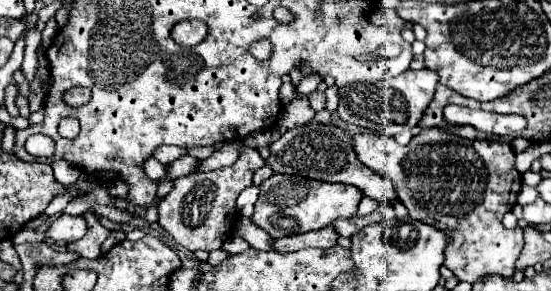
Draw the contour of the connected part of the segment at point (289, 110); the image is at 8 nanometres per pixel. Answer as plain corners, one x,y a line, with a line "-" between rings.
292,99
288,105
284,105
278,123
284,125
284,129
294,129
298,125
308,125
312,117
314,111
306,99

